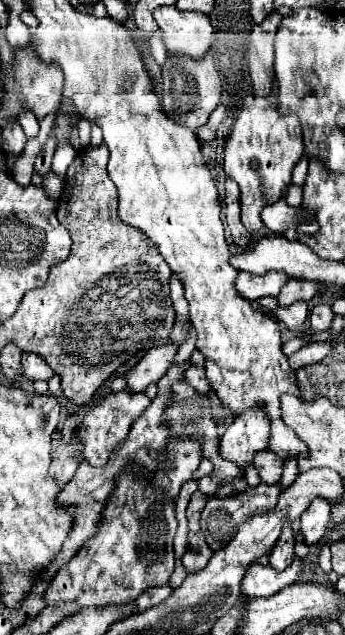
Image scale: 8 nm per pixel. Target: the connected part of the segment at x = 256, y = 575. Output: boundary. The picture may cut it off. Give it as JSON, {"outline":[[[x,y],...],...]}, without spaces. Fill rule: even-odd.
{"outline":[[[294,558],[294,564],[290,570],[284,570],[278,574],[276,570],[270,570],[270,566],[258,566],[252,564],[242,580],[242,594],[246,598],[262,598],[262,596],[272,596],[284,586],[294,584],[298,574],[302,572],[302,560]]]}

